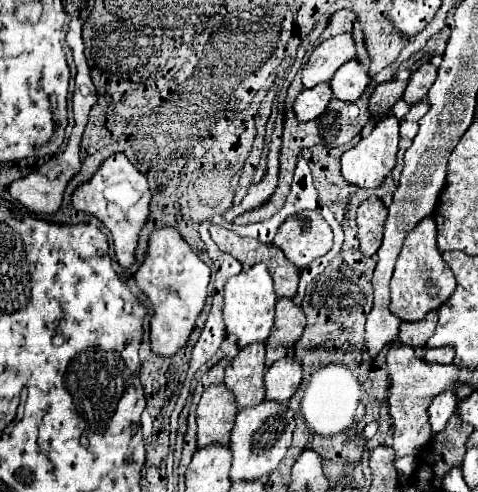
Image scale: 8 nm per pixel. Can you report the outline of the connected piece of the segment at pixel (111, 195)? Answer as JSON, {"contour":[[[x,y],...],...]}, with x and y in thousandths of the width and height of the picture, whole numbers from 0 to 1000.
{"contour":[[[236,313],[215,325],[203,350],[153,390],[153,423],[203,439],[236,480],[241,524],[262,545],[278,537],[278,512],[287,500],[287,480],[312,439],[316,390],[308,362],[266,325],[262,313]]]}

